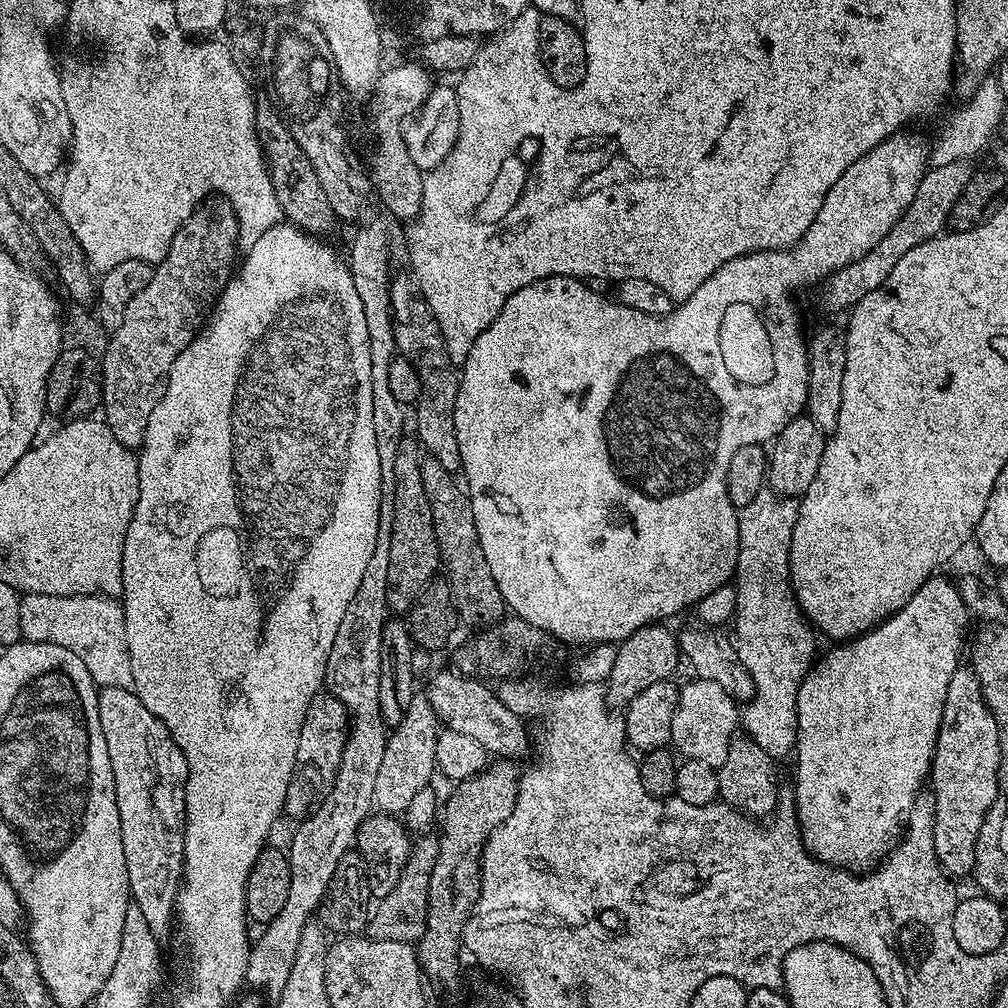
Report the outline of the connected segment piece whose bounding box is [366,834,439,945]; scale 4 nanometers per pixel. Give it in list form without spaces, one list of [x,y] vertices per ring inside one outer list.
[[[424,834],[412,845],[412,853],[402,870],[402,878],[398,878],[398,886],[390,890],[390,894],[379,897],[376,916],[369,915],[366,920],[366,932],[371,939],[389,940],[390,942],[406,942],[415,945],[422,938],[427,922],[427,898],[430,895],[430,878],[434,874],[434,864],[438,859],[439,839],[432,834]]]

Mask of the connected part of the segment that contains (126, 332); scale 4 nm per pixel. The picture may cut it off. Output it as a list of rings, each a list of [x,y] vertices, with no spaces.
[[[219,203],[213,208],[197,207],[192,216],[186,218],[184,225],[174,234],[166,258],[153,267],[150,282],[146,282],[143,290],[134,294],[130,306],[126,306],[122,326],[110,333],[109,340],[112,341],[102,355],[102,419],[110,434],[114,434],[114,438],[118,438],[124,448],[136,450],[144,443],[150,414],[154,414],[154,406],[162,398],[164,384],[168,381],[178,354],[190,346],[190,342],[204,327],[212,309],[216,307],[216,300],[234,275],[238,264],[236,252],[240,231],[232,214],[232,205]]]

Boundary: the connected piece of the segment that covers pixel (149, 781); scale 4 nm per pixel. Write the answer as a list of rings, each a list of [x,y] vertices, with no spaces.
[[[110,686],[109,688],[101,687],[99,689],[100,697],[98,698],[98,718],[102,722],[102,734],[106,738],[106,750],[110,754],[110,766],[114,774],[114,790],[116,791],[116,801],[118,802],[118,818],[122,826],[122,854],[126,854],[126,874],[128,880],[129,895],[145,915],[146,924],[157,939],[164,940],[170,928],[174,926],[176,896],[180,890],[184,875],[184,823],[186,822],[186,778],[188,777],[188,763],[182,754],[180,747],[172,741],[172,735],[166,730],[166,726],[136,696],[132,688],[119,688]]]

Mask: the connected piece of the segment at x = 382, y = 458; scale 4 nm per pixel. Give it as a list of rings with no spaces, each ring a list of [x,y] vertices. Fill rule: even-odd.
[[[363,219],[352,240],[352,256],[347,257],[348,268],[352,271],[354,286],[358,289],[358,298],[362,298],[362,310],[366,313],[366,328],[370,330],[370,382],[374,390],[374,434],[378,442],[378,462],[382,466],[382,506],[380,507],[380,529],[378,542],[374,546],[374,554],[370,558],[370,566],[366,566],[366,574],[362,574],[362,586],[358,586],[358,594],[354,594],[354,602],[350,602],[350,610],[346,610],[342,622],[338,626],[338,634],[334,634],[334,646],[330,646],[330,658],[326,666],[326,688],[337,700],[344,703],[350,713],[350,731],[348,741],[342,750],[342,762],[336,775],[336,780],[327,793],[326,798],[319,801],[318,807],[307,818],[299,821],[296,833],[292,836],[292,845],[287,845],[286,851],[290,862],[290,889],[289,897],[282,906],[278,917],[272,919],[263,927],[262,936],[253,943],[249,949],[247,974],[245,981],[253,989],[262,991],[269,999],[279,999],[286,981],[290,976],[290,969],[297,954],[298,941],[302,930],[317,913],[334,870],[338,870],[338,862],[350,851],[356,843],[356,835],[362,822],[374,808],[374,781],[378,778],[378,769],[382,763],[382,754],[386,754],[386,742],[390,735],[389,725],[385,724],[380,707],[378,706],[378,674],[382,670],[382,630],[390,616],[390,605],[386,598],[386,582],[388,581],[388,567],[390,566],[390,534],[394,522],[394,450],[398,450],[398,442],[405,436],[404,412],[405,409],[394,398],[394,390],[390,390],[390,374],[388,367],[397,355],[394,326],[392,325],[392,307],[390,306],[390,282],[394,265],[388,254],[386,238],[386,223],[381,220]]]

